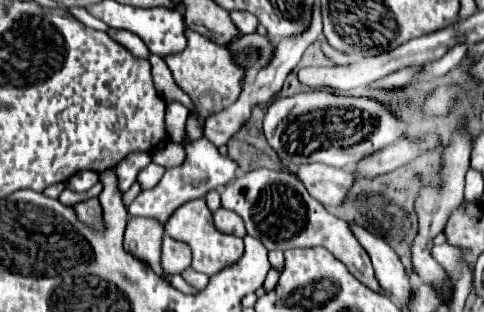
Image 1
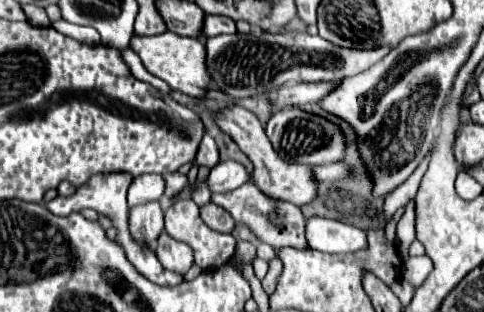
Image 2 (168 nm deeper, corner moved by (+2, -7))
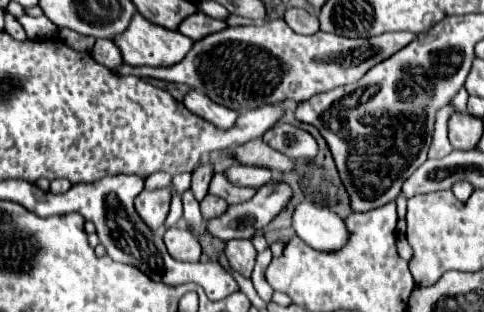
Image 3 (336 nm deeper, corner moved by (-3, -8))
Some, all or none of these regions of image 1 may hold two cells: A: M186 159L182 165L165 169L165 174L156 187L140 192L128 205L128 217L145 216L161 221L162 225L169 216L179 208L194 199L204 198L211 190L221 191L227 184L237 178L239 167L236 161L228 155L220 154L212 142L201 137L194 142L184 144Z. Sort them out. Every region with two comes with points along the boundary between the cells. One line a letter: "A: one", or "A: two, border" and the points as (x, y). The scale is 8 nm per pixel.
A: one

